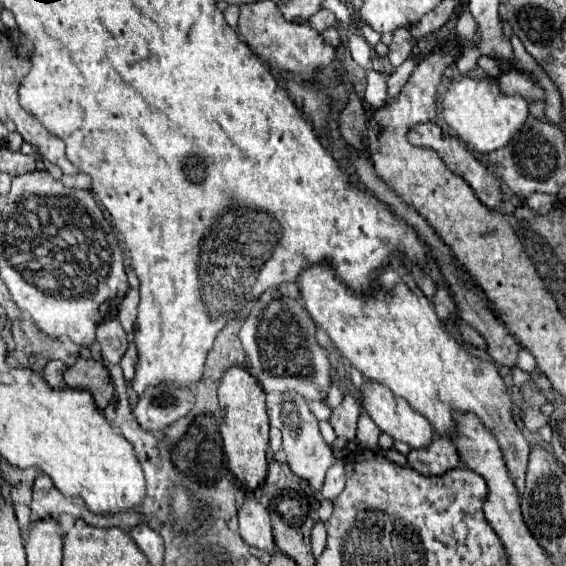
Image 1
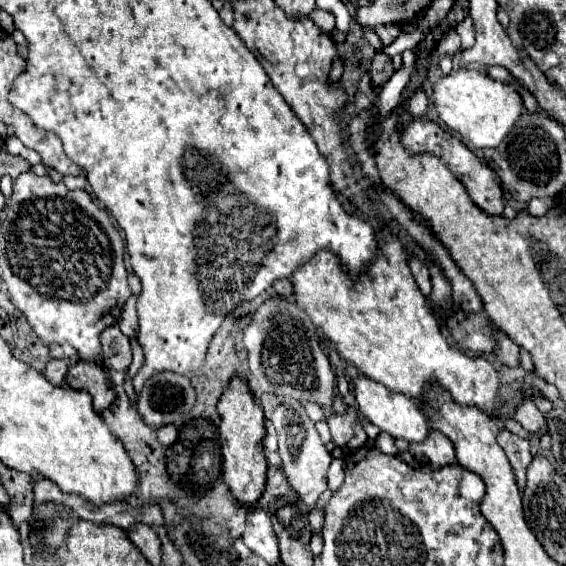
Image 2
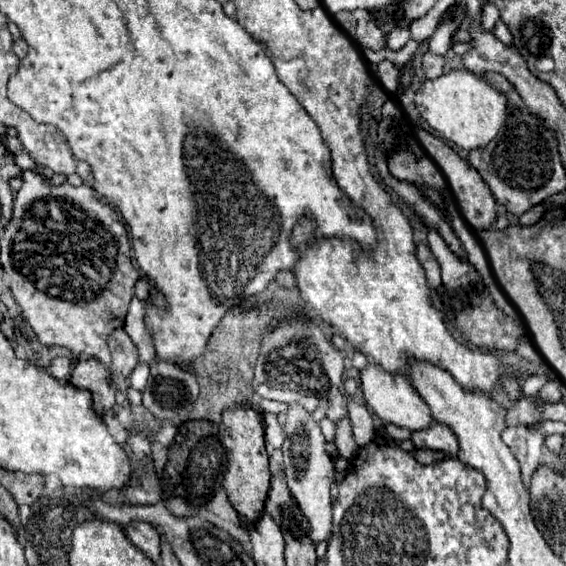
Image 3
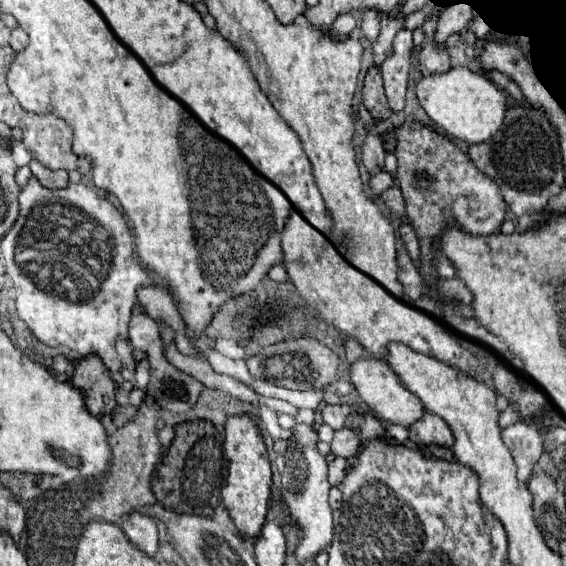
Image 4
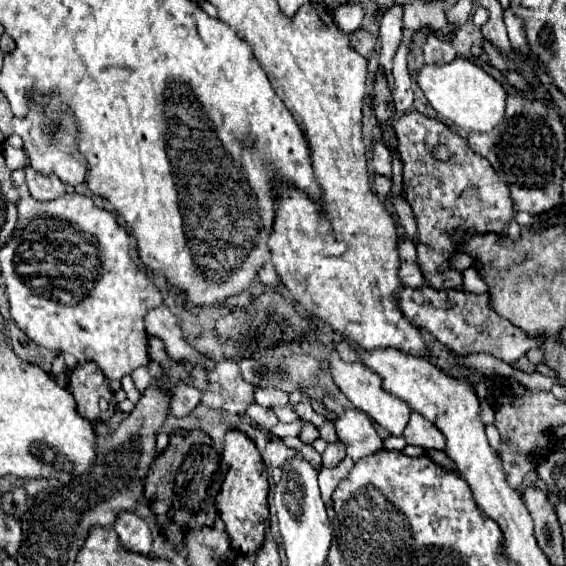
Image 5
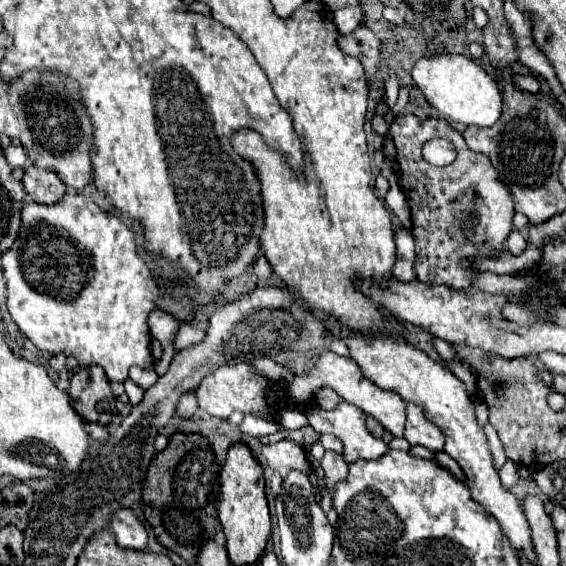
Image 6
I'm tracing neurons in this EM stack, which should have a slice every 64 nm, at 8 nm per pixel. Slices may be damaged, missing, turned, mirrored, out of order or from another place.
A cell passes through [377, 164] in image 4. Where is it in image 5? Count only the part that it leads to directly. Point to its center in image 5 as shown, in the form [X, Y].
[382, 157]

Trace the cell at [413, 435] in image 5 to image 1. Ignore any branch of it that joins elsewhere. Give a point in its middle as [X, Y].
[438, 459]

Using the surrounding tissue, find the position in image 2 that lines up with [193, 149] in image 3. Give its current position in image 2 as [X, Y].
[186, 153]

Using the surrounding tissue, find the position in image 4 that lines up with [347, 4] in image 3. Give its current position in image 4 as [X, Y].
[353, 3]

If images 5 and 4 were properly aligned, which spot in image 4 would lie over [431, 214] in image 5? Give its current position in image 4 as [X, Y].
[426, 219]

